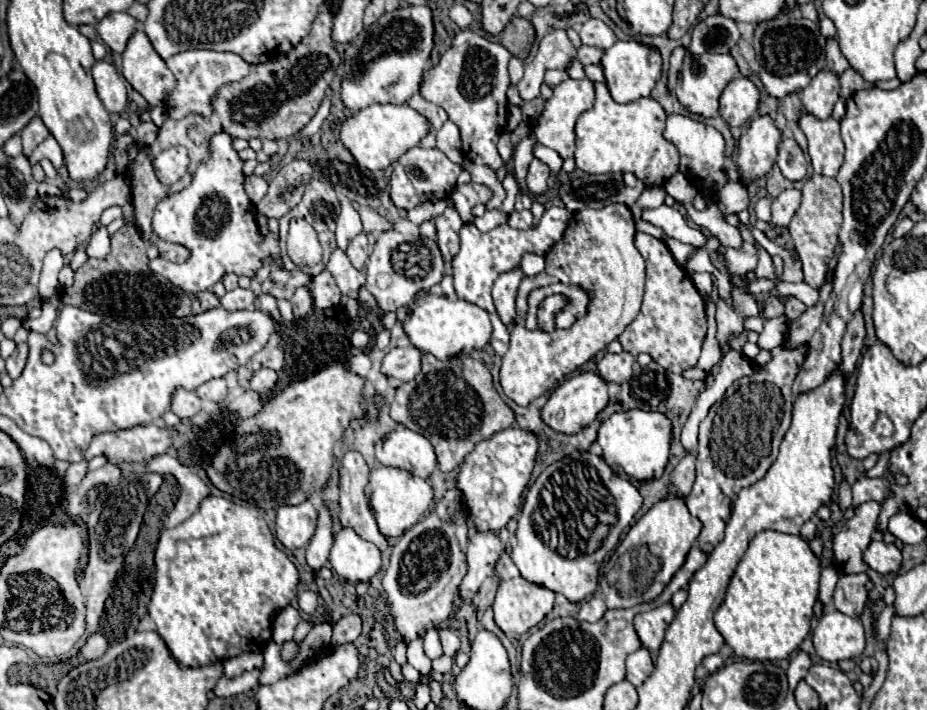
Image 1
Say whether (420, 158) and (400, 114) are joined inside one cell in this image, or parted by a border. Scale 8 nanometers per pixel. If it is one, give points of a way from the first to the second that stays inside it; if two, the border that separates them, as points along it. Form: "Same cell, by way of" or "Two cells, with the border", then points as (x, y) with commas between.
Two cells, with the border (392, 166), (398, 159), (400, 159), (402, 155), (404, 155), (405, 152), (410, 151), (410, 149), (413, 149), (414, 147), (420, 146)

